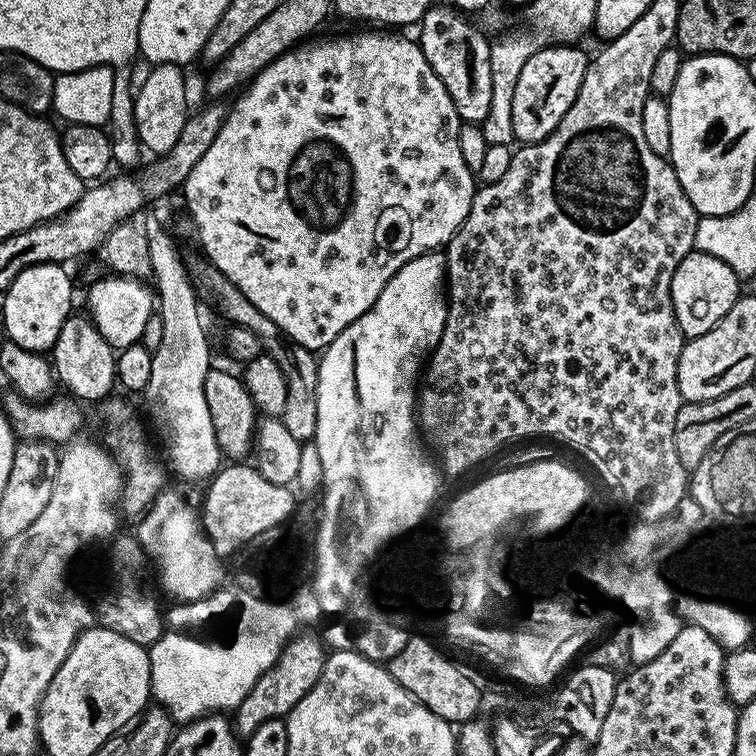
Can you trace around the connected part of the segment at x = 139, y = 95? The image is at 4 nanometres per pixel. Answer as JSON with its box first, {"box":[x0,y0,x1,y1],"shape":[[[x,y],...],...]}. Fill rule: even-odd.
{"box":[134,64,190,158],"shape":[[[157,64],[148,68],[148,77],[139,81],[134,92],[134,122],[136,123],[136,136],[145,149],[148,148],[156,158],[163,158],[167,152],[182,138],[182,126],[186,126],[190,115],[188,108],[188,84],[184,81],[185,69],[178,64]]]}

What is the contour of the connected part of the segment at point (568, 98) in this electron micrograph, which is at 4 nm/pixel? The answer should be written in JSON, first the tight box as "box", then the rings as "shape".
{"box":[512,46,589,145],"shape":[[[549,46],[540,48],[522,66],[522,74],[518,74],[518,82],[514,86],[514,106],[512,121],[514,137],[521,145],[536,144],[545,140],[562,122],[566,110],[578,98],[578,90],[582,86],[584,71],[588,69],[589,53],[584,53],[576,46]]]}

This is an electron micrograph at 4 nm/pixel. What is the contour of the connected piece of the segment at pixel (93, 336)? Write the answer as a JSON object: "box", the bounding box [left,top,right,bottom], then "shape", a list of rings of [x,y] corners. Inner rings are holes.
{"box":[50,314,117,400],"shape":[[[71,314],[58,334],[50,351],[50,361],[55,379],[62,385],[69,397],[80,400],[100,400],[103,396],[111,397],[112,388],[116,383],[116,353],[117,349],[98,334],[94,322],[87,314]]]}

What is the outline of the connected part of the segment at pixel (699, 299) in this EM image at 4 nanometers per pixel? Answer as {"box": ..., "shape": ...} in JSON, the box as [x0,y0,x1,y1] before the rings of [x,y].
{"box":[672,250,742,338],"shape":[[[694,250],[682,262],[678,262],[678,270],[674,270],[672,279],[672,301],[678,326],[685,337],[691,338],[706,334],[734,306],[734,302],[742,295],[741,277],[736,275],[726,262],[714,258],[705,252]]]}

